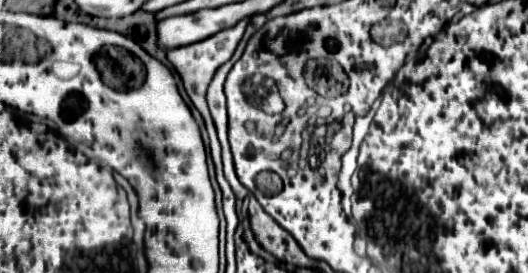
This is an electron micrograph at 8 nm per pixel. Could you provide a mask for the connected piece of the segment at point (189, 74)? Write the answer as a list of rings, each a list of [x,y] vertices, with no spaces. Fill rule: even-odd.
[[[240,21],[236,27],[230,27],[230,29],[224,29],[220,33],[216,33],[214,37],[208,37],[204,41],[198,41],[198,43],[192,43],[192,45],[184,45],[184,47],[176,47],[176,49],[170,49],[168,51],[168,61],[174,65],[174,69],[178,71],[178,75],[182,77],[182,83],[184,83],[184,89],[190,97],[190,101],[194,103],[194,107],[200,111],[200,115],[204,115],[204,123],[206,123],[206,129],[208,129],[208,135],[210,135],[210,151],[212,151],[212,161],[216,165],[216,179],[220,183],[220,189],[224,193],[224,215],[226,215],[226,221],[228,221],[228,235],[226,235],[226,255],[228,257],[234,257],[234,231],[238,227],[238,215],[236,215],[236,197],[234,197],[234,191],[230,189],[224,173],[222,173],[222,159],[220,159],[220,143],[218,143],[218,137],[216,137],[216,127],[212,123],[212,117],[210,117],[210,111],[208,111],[208,105],[206,105],[206,89],[216,73],[216,69],[220,65],[224,65],[236,51],[236,45],[240,43],[242,35],[244,35],[244,29],[246,29],[248,21]]]

